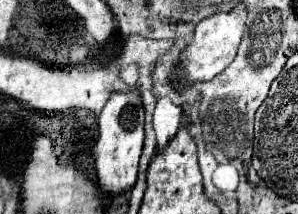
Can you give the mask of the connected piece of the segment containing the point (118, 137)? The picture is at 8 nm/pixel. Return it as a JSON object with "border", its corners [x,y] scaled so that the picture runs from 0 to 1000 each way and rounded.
{"border":[[[470,416],[383,425],[329,547],[322,659],[322,827],[342,893],[396,911],[443,883],[463,818],[463,743],[483,668],[483,500]]]}

